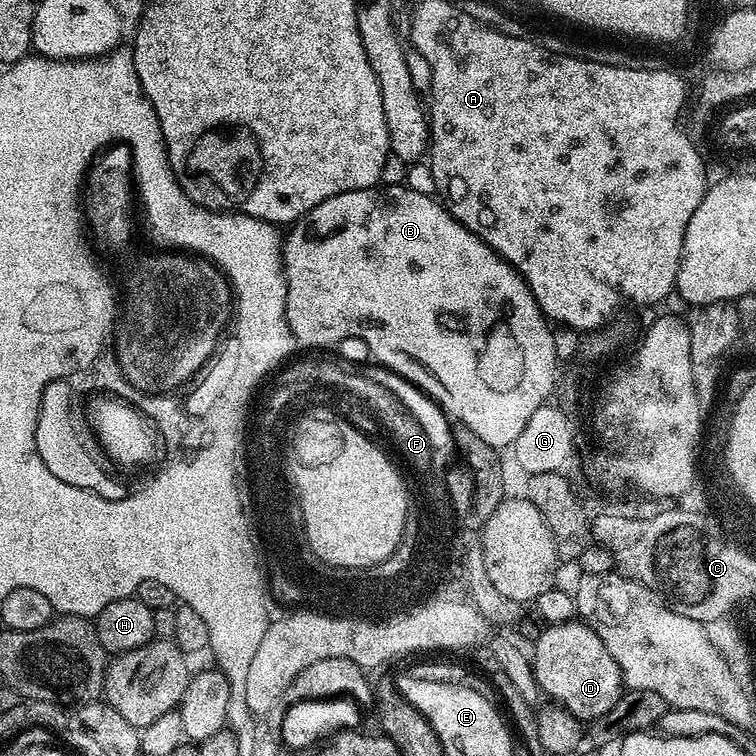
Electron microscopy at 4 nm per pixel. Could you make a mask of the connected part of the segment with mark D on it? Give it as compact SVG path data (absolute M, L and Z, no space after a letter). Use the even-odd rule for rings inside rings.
M569 622L566 624L549 624L543 629L545 632L536 640L536 653L531 653L531 664L536 680L540 684L540 691L549 701L555 702L570 714L574 714L581 722L591 722L602 718L614 705L620 701L625 691L624 679L620 673L618 662L610 658L610 650L598 638L594 629L583 622Z

